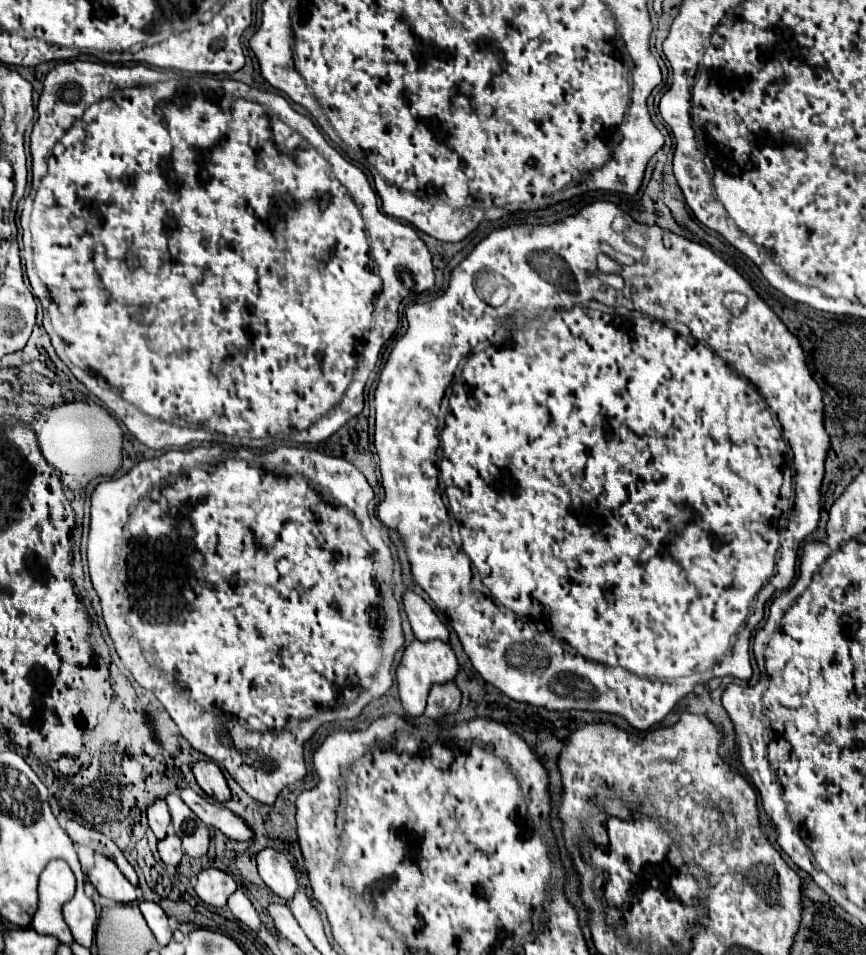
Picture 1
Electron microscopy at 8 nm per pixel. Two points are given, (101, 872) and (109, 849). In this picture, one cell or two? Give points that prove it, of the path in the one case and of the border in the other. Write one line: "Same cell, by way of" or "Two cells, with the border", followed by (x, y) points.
Two cells, with the border (96, 853), (105, 855), (108, 859), (114, 861), (118, 869), (124, 874), (124, 877), (132, 885), (139, 888)

